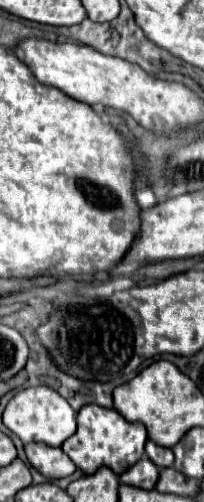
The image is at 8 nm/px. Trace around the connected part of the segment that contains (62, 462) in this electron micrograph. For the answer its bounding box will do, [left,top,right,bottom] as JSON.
[26,443,76,479]

